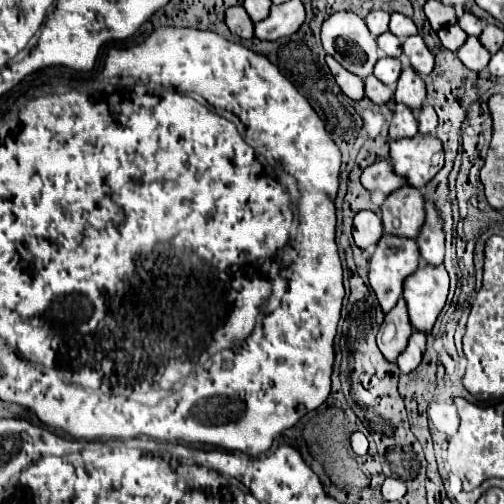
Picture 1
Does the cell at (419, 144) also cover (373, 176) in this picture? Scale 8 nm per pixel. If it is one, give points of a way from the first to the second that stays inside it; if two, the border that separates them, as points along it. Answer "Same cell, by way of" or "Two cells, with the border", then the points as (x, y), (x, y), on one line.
Two cells, with the border (388, 159), (389, 162), (391, 162), (393, 172), (396, 175), (403, 177), (405, 179), (405, 184)

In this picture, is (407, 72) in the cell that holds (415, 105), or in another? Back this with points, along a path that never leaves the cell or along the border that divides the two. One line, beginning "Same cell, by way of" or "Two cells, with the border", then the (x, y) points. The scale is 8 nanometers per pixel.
Same cell, by way of (411, 92)

